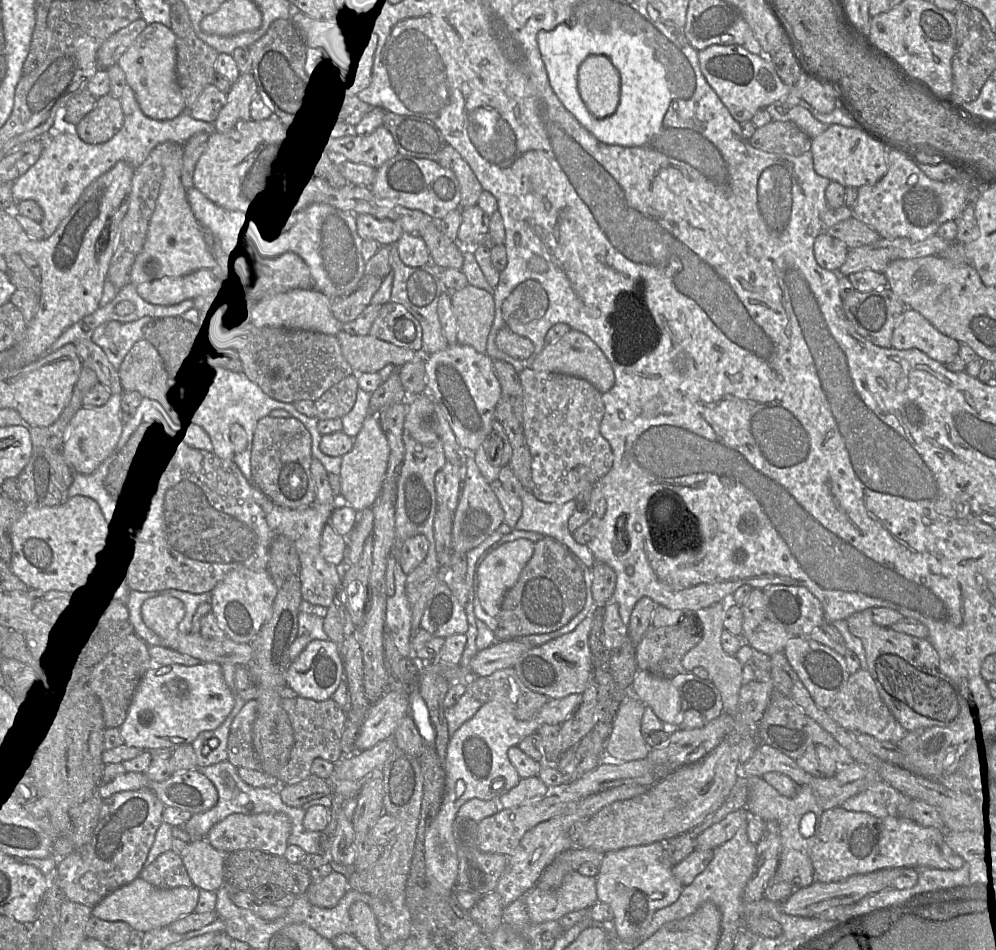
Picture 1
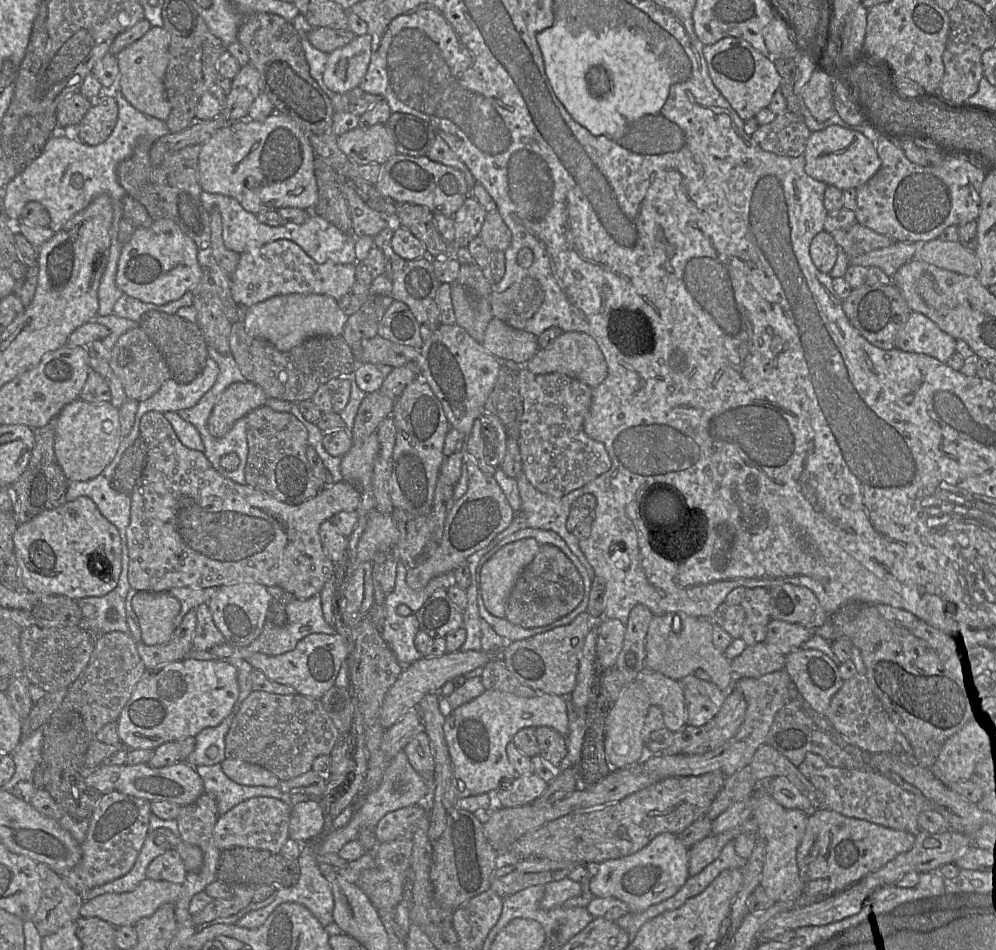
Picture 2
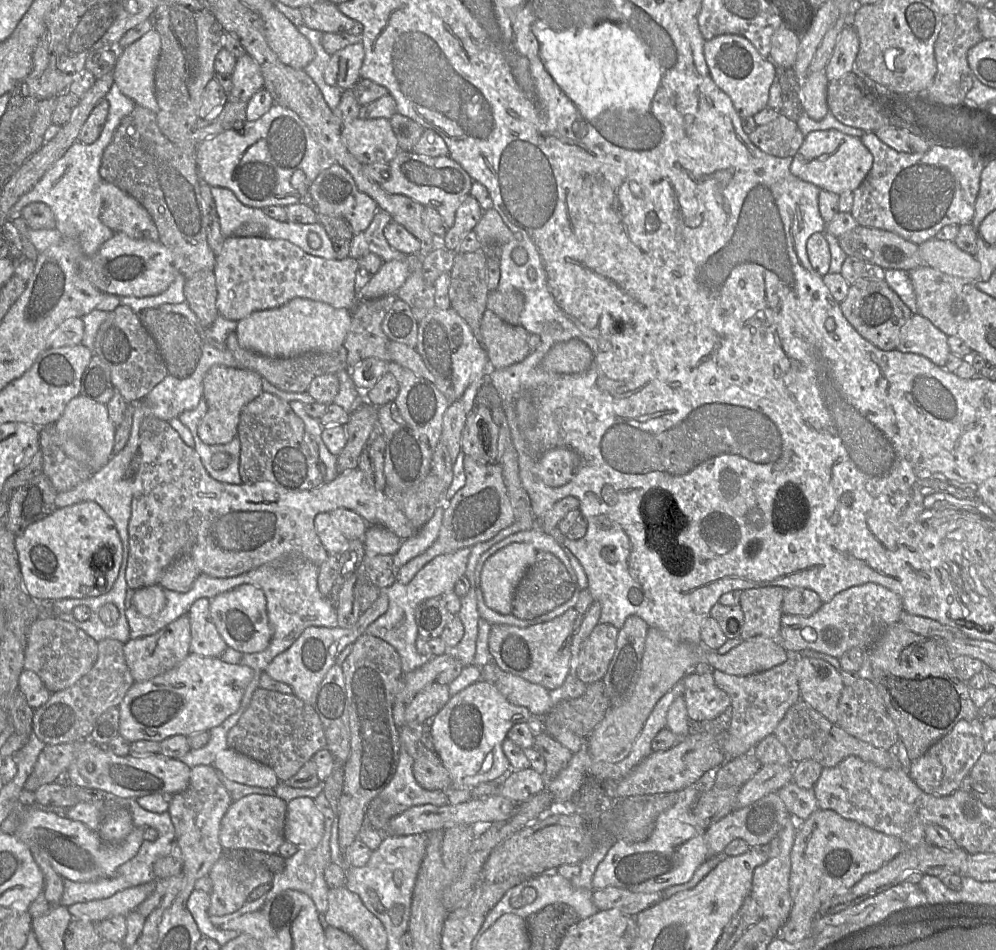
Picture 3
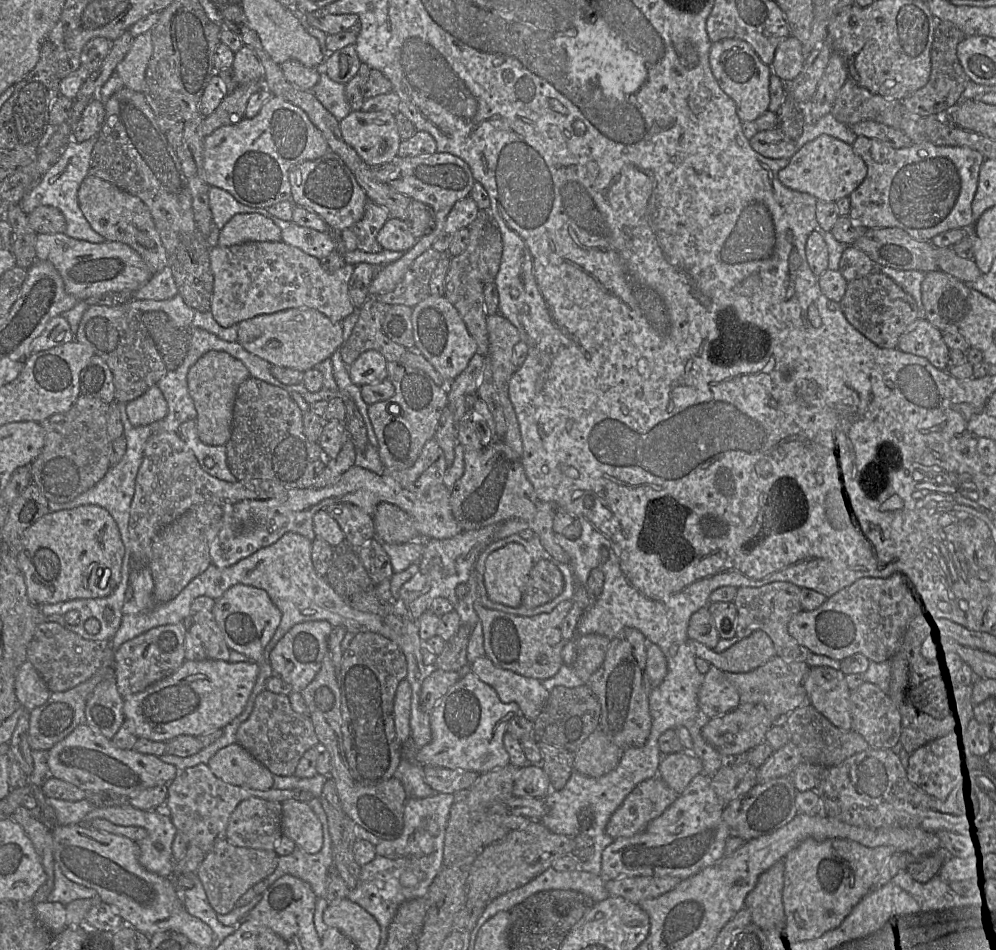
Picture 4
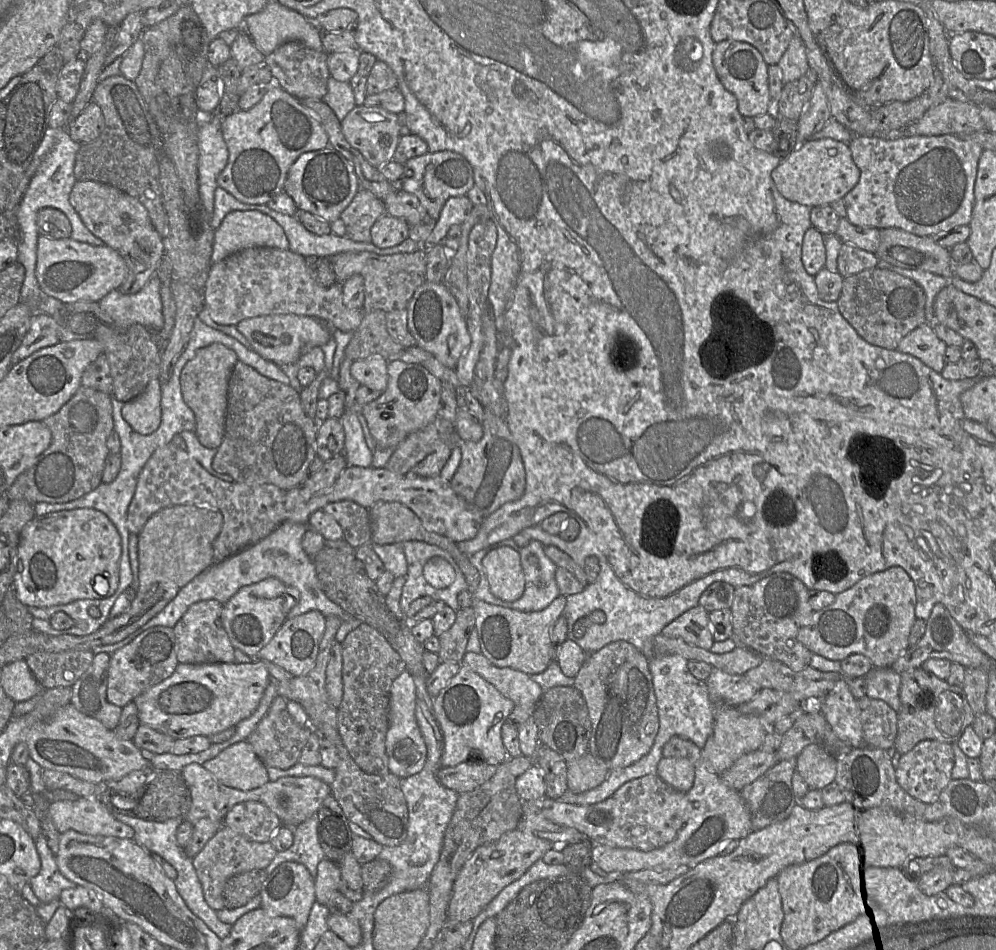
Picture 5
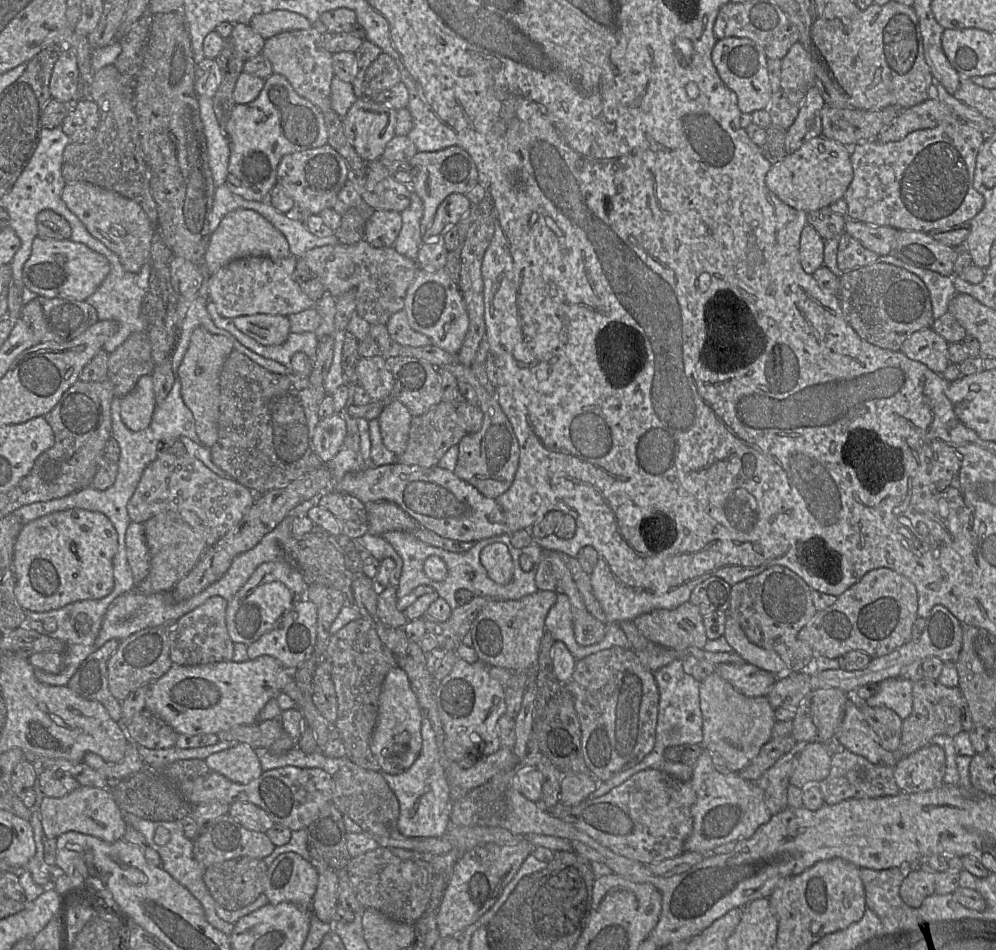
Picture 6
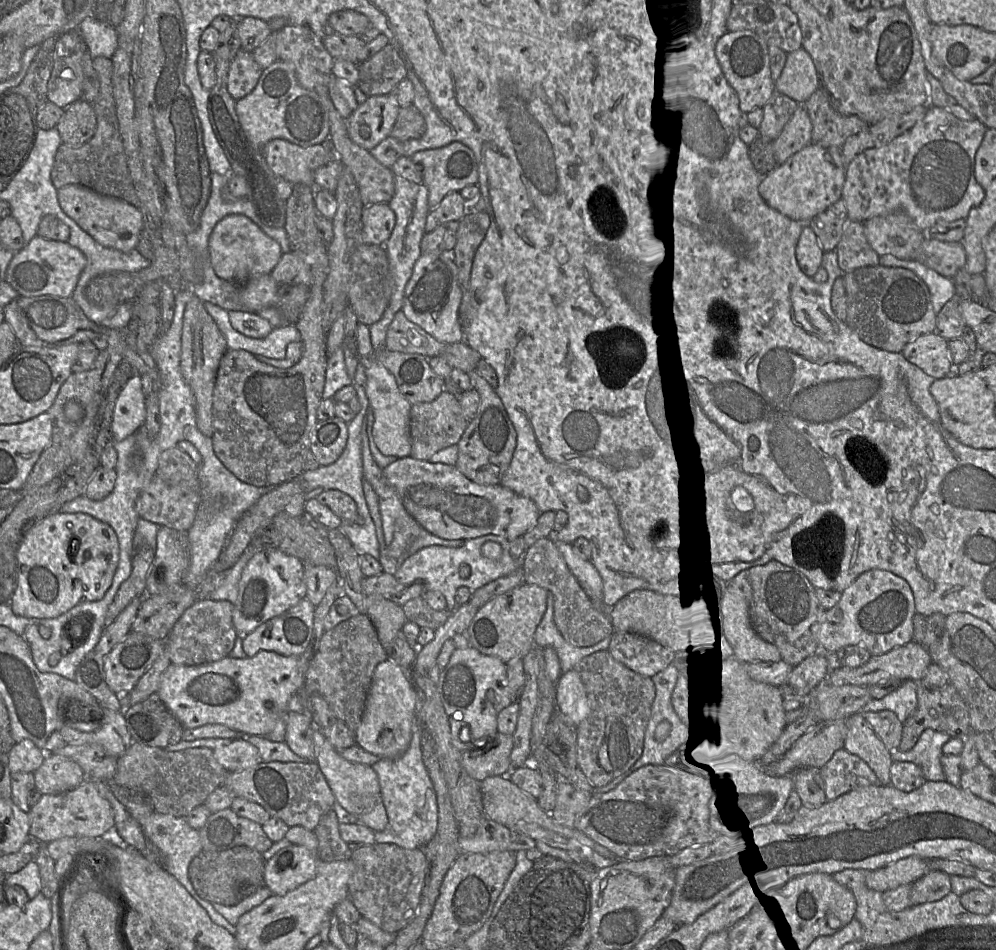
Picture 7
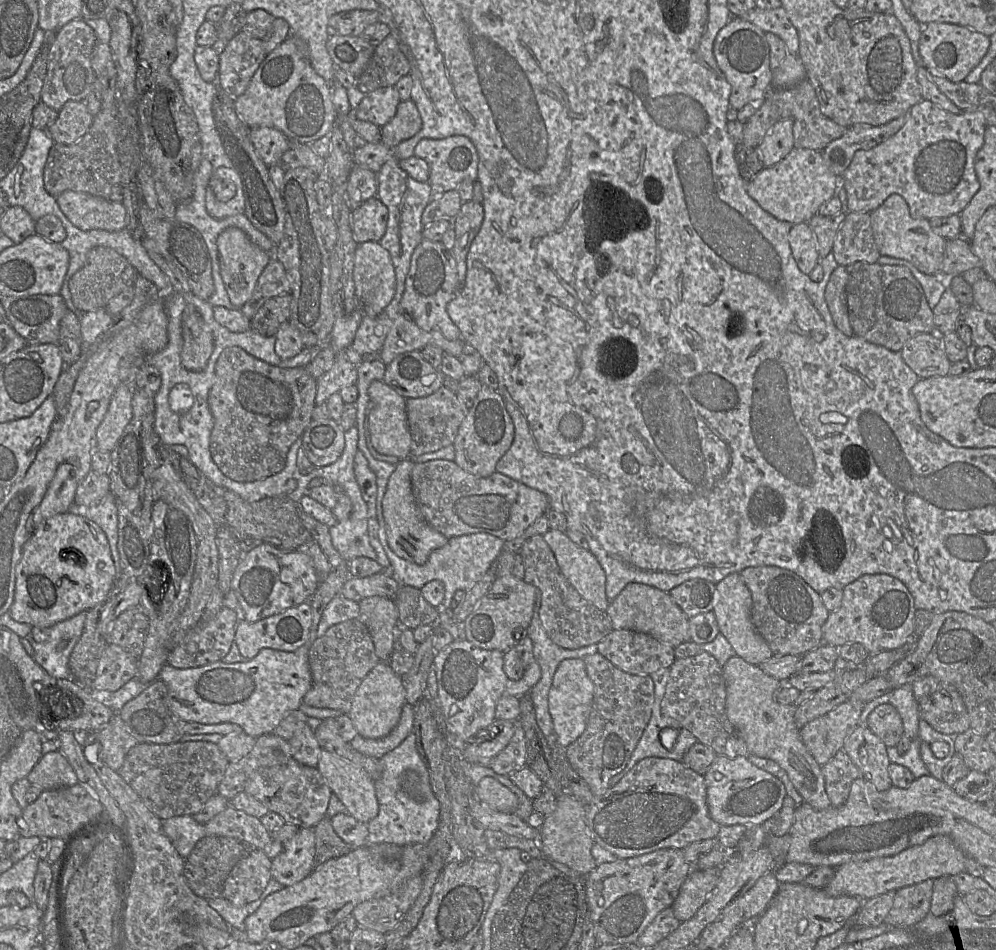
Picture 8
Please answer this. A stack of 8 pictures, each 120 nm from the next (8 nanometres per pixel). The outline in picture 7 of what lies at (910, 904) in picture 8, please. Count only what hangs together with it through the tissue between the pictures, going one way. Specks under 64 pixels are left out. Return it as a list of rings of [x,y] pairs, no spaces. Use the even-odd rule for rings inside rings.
[[[930,870],[911,884],[912,905],[936,901],[951,891],[950,875],[940,870]]]

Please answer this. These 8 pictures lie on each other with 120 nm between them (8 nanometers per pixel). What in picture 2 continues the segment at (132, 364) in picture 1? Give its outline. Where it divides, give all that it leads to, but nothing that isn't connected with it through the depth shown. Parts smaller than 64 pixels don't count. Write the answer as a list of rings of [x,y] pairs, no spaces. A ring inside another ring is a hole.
[[[140,326],[125,332],[118,338],[111,350],[108,363],[121,381],[127,399],[138,402],[153,396],[170,378],[170,370],[164,357]]]

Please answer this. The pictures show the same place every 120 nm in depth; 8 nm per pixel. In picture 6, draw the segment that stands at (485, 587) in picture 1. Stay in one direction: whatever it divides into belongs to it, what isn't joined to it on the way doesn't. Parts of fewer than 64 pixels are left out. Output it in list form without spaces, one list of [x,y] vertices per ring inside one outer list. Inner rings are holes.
[[[493,543],[484,547],[480,554],[480,561],[487,575],[495,583],[506,585],[513,578],[512,556],[503,543]]]

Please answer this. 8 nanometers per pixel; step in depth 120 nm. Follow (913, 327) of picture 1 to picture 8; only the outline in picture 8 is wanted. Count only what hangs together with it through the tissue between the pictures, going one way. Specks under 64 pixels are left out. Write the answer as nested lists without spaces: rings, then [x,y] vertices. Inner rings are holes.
[[[938,333],[919,334],[909,339],[900,351],[904,362],[920,379],[949,374],[951,362],[945,354],[942,337]]]

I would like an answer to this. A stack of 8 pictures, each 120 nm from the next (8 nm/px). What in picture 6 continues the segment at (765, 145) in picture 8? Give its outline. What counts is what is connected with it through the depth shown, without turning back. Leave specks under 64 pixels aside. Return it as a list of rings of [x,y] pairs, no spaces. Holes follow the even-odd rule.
[[[816,86],[805,95],[794,123],[786,131],[786,153],[791,154],[812,138],[822,136],[821,111],[826,105]]]

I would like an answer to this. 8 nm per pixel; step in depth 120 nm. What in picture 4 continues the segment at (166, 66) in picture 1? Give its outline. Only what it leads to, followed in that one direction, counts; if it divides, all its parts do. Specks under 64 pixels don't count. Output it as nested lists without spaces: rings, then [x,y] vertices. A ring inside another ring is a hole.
[[[150,31],[133,39],[130,50],[115,70],[125,87],[143,92],[146,69],[152,54],[153,44]]]

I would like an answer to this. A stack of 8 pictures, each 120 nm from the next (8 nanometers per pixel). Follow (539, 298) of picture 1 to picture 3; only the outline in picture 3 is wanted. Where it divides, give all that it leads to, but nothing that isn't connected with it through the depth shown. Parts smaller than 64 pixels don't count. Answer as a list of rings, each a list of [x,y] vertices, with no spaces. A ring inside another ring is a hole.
[[[519,290],[510,292],[491,291],[488,294],[487,309],[494,312],[504,322],[520,325],[520,316],[524,309],[525,297]]]

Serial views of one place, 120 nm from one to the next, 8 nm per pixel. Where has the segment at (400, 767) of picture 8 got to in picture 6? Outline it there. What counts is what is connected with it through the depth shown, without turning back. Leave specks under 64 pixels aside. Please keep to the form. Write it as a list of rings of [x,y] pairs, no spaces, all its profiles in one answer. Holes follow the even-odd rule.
[[[423,712],[421,736],[422,748],[420,754],[409,769],[401,774],[389,774],[384,771],[380,771],[380,773],[399,801],[399,831],[407,837],[439,837],[450,826],[453,802],[450,797],[445,769],[440,762],[435,733],[429,718]]]

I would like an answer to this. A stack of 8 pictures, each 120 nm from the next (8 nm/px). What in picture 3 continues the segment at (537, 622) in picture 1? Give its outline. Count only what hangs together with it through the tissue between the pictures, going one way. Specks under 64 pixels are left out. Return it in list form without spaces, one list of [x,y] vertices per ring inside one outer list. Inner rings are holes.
[[[538,551],[535,561],[516,587],[511,614],[522,620],[534,619],[567,602],[575,589],[576,584],[572,582],[565,565],[552,553]]]

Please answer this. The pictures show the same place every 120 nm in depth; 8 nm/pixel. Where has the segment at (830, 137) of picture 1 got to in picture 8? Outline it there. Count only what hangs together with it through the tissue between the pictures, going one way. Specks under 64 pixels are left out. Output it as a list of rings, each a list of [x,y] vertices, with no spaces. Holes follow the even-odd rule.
[[[793,148],[780,162],[764,167],[747,183],[747,193],[776,219],[791,224],[808,223],[819,207],[836,196],[840,178],[825,164],[822,151]]]

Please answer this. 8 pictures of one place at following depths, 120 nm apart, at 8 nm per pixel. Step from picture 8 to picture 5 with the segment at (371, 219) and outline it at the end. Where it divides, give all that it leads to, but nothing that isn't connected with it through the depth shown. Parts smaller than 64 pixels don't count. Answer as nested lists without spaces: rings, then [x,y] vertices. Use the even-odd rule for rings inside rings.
[[[385,214],[371,227],[371,243],[378,248],[399,245],[410,237],[410,226],[403,219]]]

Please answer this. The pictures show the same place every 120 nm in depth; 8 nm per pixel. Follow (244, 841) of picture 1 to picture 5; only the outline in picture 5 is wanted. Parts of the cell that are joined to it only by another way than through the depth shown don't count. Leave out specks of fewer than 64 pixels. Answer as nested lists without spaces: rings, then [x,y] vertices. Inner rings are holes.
[[[245,801],[234,805],[226,814],[224,824],[251,841],[269,842],[282,822],[266,805]]]

